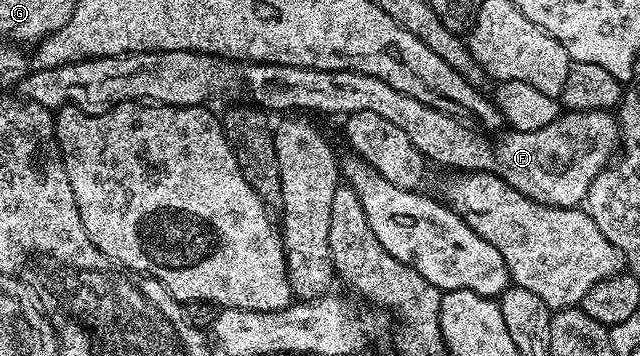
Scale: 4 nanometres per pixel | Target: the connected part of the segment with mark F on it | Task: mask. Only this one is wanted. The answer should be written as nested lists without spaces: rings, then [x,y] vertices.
[[[195,51],[96,57],[54,69],[37,69],[23,78],[19,86],[22,98],[42,105],[44,109],[56,111],[72,107],[82,113],[105,113],[124,101],[204,106],[212,97],[241,93],[244,89],[249,92],[248,100],[254,106],[274,114],[308,111],[310,114],[348,115],[371,111],[401,128],[422,157],[432,164],[434,161],[437,165],[446,165],[449,171],[495,173],[524,197],[564,209],[584,202],[592,180],[614,160],[621,143],[618,118],[608,109],[582,113],[565,111],[547,123],[547,127],[539,127],[539,131],[505,131],[498,141],[488,145],[484,132],[470,127],[464,120],[435,111],[435,107],[427,107],[427,103],[419,103],[419,99],[411,99],[411,95],[403,95],[403,91],[395,91],[391,83],[383,83],[383,79],[375,79],[375,75],[363,75],[354,69],[323,71],[266,61],[242,63]]]

